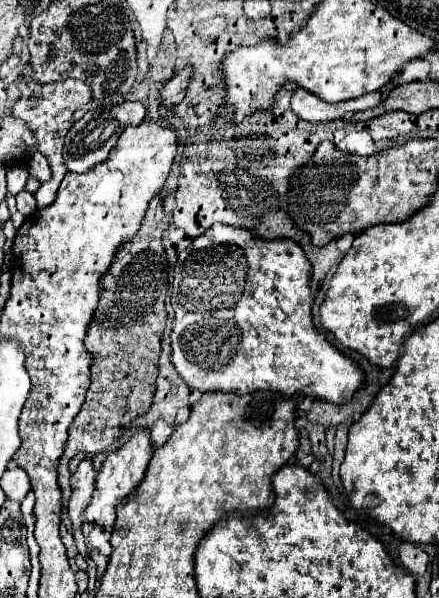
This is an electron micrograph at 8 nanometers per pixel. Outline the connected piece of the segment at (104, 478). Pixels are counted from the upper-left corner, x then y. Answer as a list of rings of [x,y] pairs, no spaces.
[[[139,429],[121,449],[117,449],[115,453],[111,453],[111,455],[105,459],[105,463],[103,463],[99,475],[97,475],[93,499],[91,499],[89,507],[85,509],[85,521],[87,521],[87,523],[99,525],[99,527],[105,529],[105,531],[111,531],[111,529],[113,529],[113,525],[115,525],[115,507],[139,487],[139,483],[141,483],[143,477],[145,477],[147,463],[149,463],[151,455],[153,455],[153,449],[151,449],[149,431]]]

